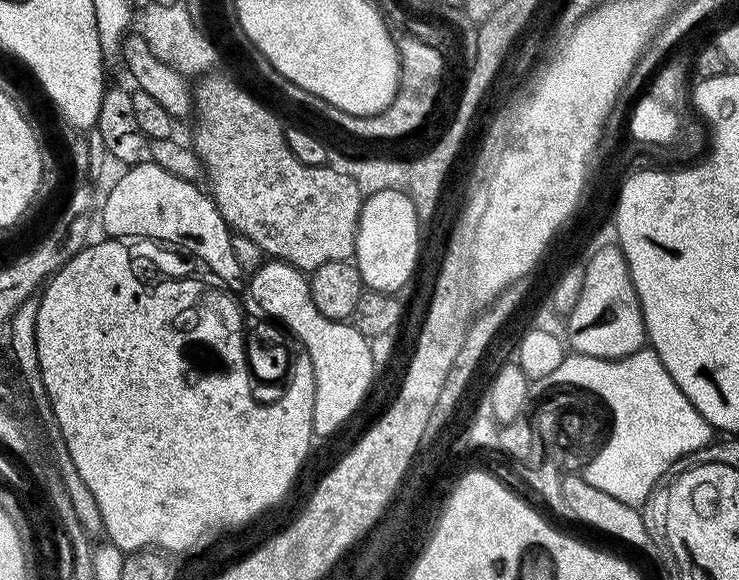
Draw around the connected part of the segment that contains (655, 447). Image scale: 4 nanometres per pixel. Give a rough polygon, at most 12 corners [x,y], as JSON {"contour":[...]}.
{"contour":[[645,346],[554,373],[612,392],[616,436],[587,482],[640,503],[712,425]]}

